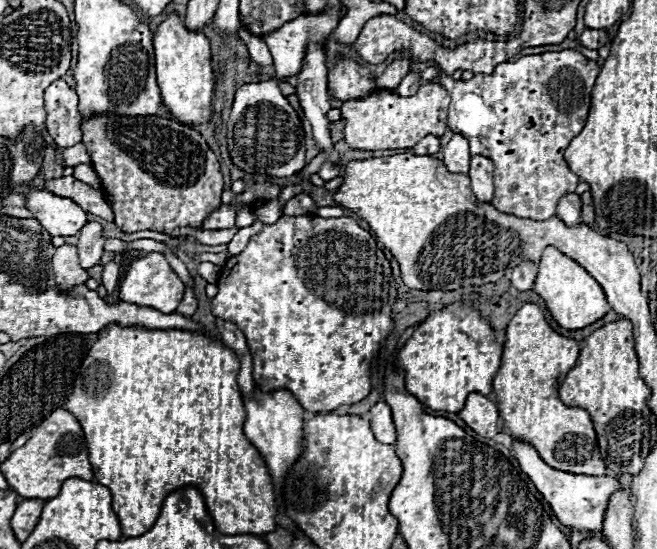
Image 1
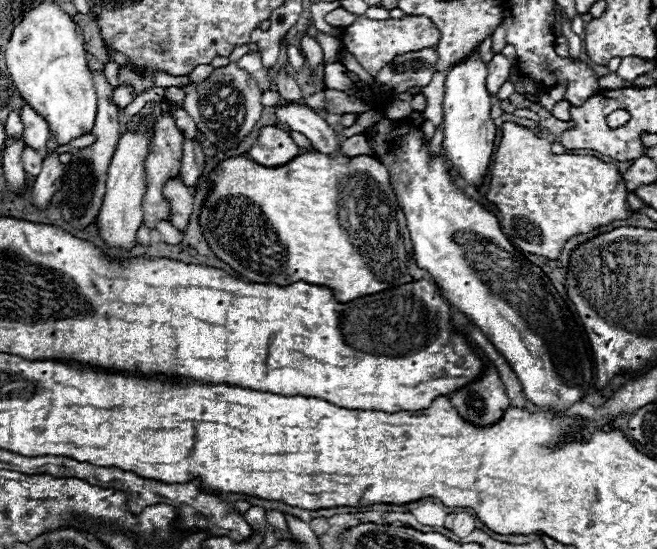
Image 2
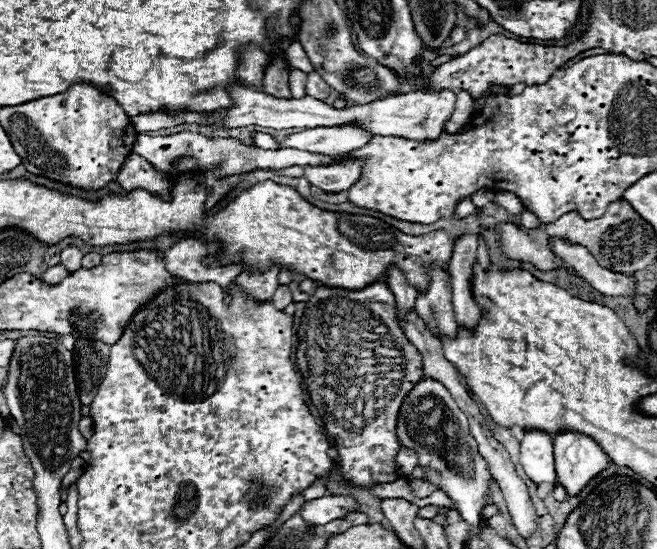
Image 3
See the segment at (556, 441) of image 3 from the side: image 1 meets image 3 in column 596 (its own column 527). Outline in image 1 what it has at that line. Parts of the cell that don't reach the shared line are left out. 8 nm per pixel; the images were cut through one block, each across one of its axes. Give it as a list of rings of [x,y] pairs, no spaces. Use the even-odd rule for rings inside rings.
[[[512,442],[512,448],[516,450],[516,458],[520,462],[520,468],[530,476],[538,492],[548,500],[554,514],[564,526],[570,526],[580,532],[602,532],[602,520],[608,510],[610,496],[618,490],[622,490],[620,482],[614,476],[588,476],[588,474],[570,474],[562,470],[554,470],[538,456],[538,452],[526,444],[526,442]]]

